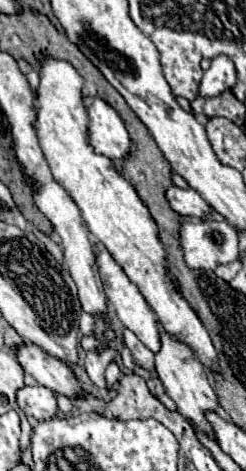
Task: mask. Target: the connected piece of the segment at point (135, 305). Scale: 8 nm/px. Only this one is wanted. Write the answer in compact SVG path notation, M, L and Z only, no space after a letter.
M95 244L93 246L93 252L97 256L97 266L99 266L99 272L101 272L101 280L105 284L105 294L107 294L107 300L109 304L115 308L115 314L117 318L121 320L121 324L131 330L153 354L157 354L161 350L161 338L159 338L159 322L157 322L157 316L153 314L153 310L149 310L145 298L141 296L141 292L137 290L137 286L133 286L129 282L129 278L125 276L125 272L121 270L121 266L113 260L113 256L107 252L107 248L103 244Z

